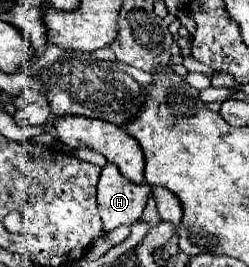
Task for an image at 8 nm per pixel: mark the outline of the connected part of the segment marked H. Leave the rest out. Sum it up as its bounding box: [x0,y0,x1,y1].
[97,163,151,231]

